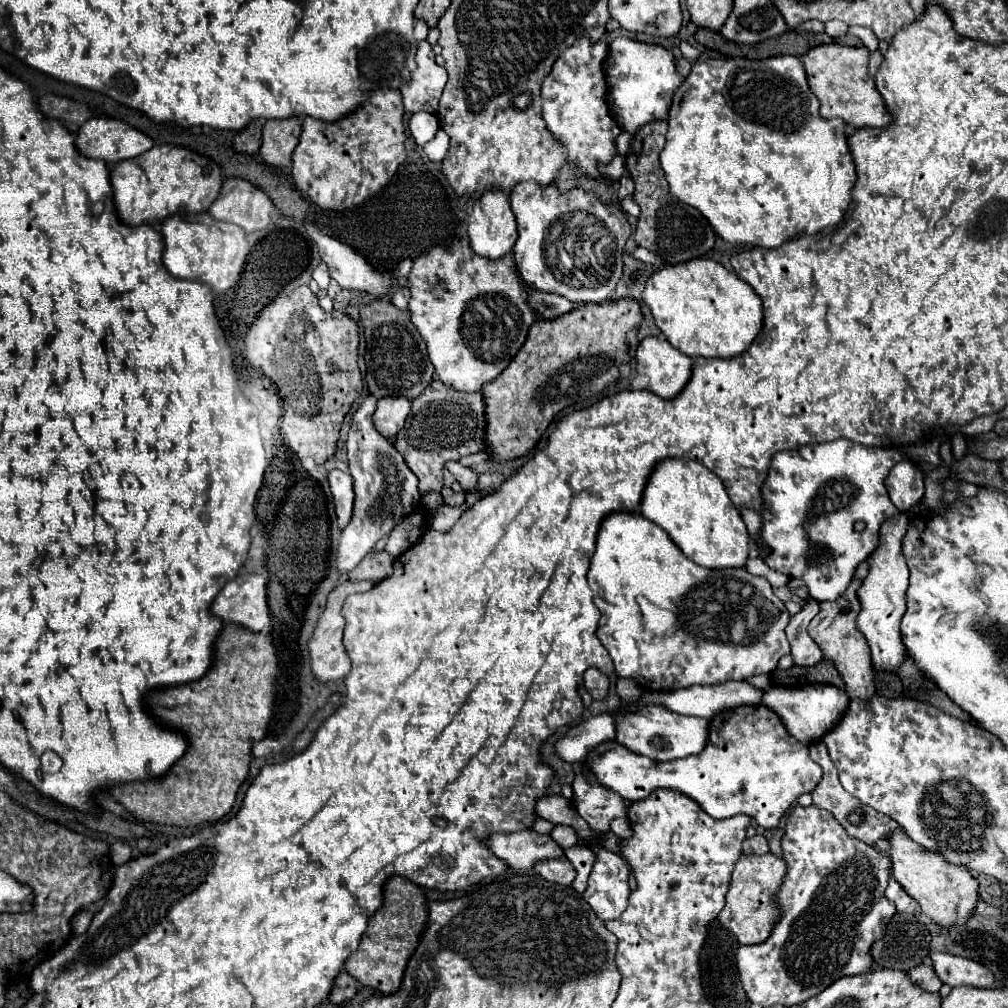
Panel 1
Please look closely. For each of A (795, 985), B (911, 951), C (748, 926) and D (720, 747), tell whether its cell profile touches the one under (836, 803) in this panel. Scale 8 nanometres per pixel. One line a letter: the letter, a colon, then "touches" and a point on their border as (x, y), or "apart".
A: touches (842, 825)
B: apart
C: apart
D: touches (818, 764)

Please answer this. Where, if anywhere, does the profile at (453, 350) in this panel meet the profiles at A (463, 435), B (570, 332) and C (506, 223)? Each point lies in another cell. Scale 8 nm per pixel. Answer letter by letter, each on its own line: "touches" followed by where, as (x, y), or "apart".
A: touches (455, 389)
B: touches (511, 358)
C: touches (481, 255)

